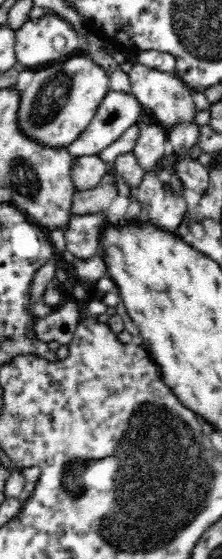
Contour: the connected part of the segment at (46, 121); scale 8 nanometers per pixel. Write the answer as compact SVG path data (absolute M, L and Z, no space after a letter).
M85 50L33 69L33 77L23 90L19 108L21 131L47 147L67 147L88 128L100 103L108 94L110 75Z

